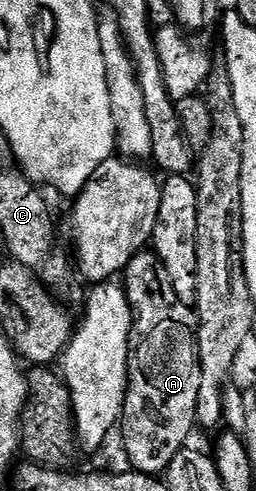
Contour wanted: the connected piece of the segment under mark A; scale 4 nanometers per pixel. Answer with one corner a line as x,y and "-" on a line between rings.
143,251
138,253
126,268
124,274
124,288
127,297
130,299
130,306
134,309
134,326
130,332
130,350
128,351
128,383
126,384
126,398
122,408
122,420
120,422
120,433
122,429
122,445
126,448
126,453
130,456
129,468
135,473
148,473
151,475
165,474
170,468
172,459
181,450
187,448
190,432
196,429
196,395
200,391
200,355
198,354
198,327
197,312
191,306
185,305
176,295
176,287
172,287
172,279
168,279
168,267
159,259
158,254
153,251

